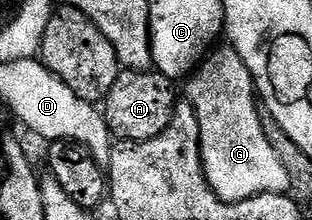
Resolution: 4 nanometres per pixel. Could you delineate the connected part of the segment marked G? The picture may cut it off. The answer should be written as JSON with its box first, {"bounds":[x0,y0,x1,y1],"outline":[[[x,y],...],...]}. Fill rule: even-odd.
{"bounds":[187,47,290,203],"outline":[[[232,47],[217,49],[210,50],[187,79],[187,102],[199,117],[201,160],[207,181],[225,203],[242,203],[263,193],[284,195],[290,190],[287,169],[283,169],[283,161],[263,133],[263,111],[251,73]]]}

